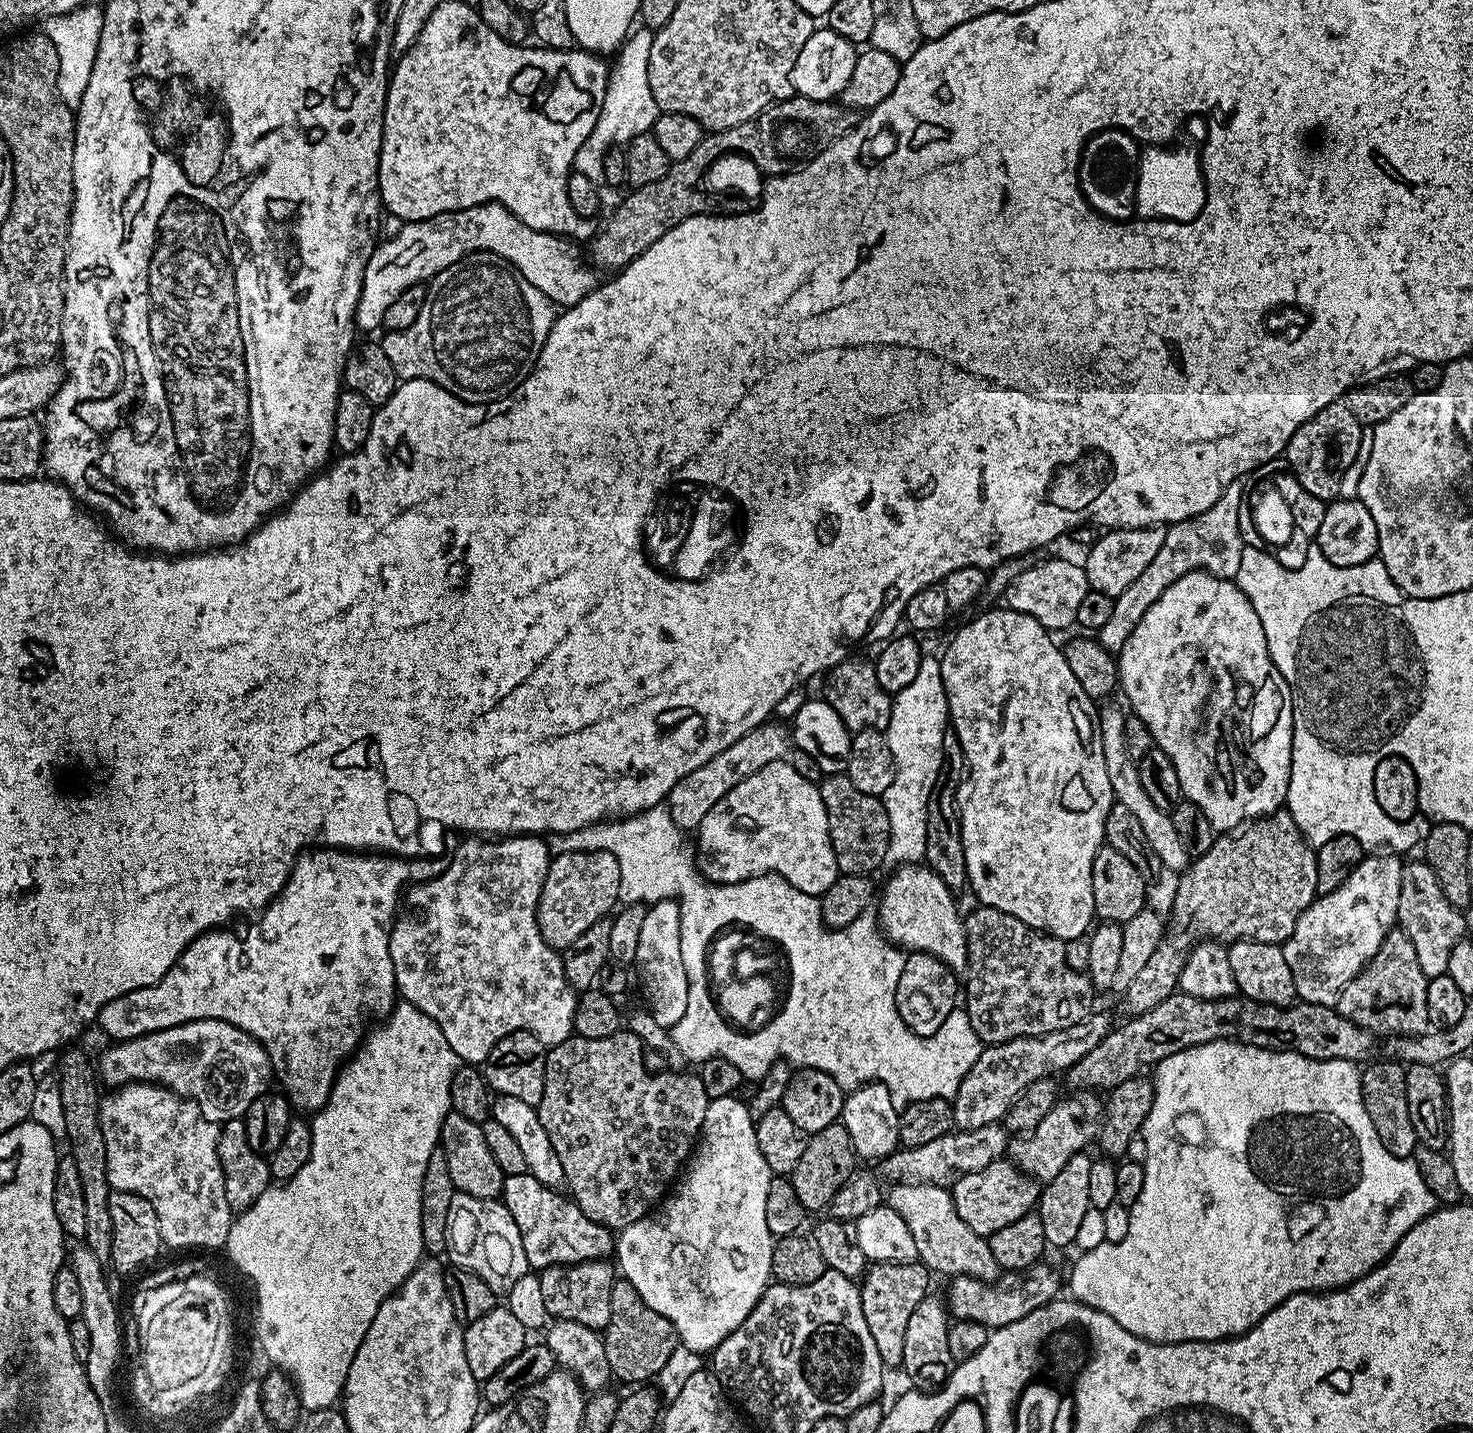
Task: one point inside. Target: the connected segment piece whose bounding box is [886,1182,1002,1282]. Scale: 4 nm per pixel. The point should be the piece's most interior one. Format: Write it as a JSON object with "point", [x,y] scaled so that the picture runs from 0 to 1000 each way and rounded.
{"point":[641,867]}

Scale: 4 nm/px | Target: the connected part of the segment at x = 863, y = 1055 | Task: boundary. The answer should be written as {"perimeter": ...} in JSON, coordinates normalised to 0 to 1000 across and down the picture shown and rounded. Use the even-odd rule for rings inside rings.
{"perimeter":[[[446,562],[444,564],[439,564],[438,567],[433,567],[430,569],[424,569],[423,571],[415,571],[412,574],[408,574],[406,575],[401,575],[401,576],[398,576],[395,579],[392,579],[392,581],[384,581],[380,583],[378,583],[376,586],[376,592],[377,595],[409,595],[411,594],[414,596],[417,596],[417,599],[420,599],[420,604],[421,605],[421,627],[420,630],[422,632],[424,631],[437,631],[438,632],[442,632],[443,631],[446,631],[447,628],[452,628],[454,627],[460,627],[460,630],[462,632],[462,657],[463,657],[463,671],[464,672],[464,678],[467,680],[467,690],[468,691],[468,699],[466,699],[466,708],[463,708],[463,713],[460,713],[456,718],[455,719],[456,721],[456,726],[460,730],[460,733],[464,736],[465,740],[470,741],[470,740],[473,740],[472,741],[477,741],[479,740],[481,740],[483,737],[489,737],[490,738],[493,738],[496,741],[498,741],[498,744],[501,744],[501,747],[504,750],[505,750],[506,754],[513,755],[516,754],[520,749],[520,747],[523,747],[523,744],[527,740],[534,740],[536,742],[540,744],[541,746],[544,745],[555,745],[555,747],[558,747],[561,749],[563,749],[563,752],[566,752],[566,755],[569,755],[569,758],[574,761],[581,760],[585,757],[589,756],[591,755],[596,755],[599,756],[601,759],[603,759],[603,762],[604,762],[606,770],[607,770],[607,773],[609,775],[613,775],[614,772],[616,770],[619,770],[621,768],[626,768],[626,768],[633,768],[635,766],[640,766],[641,767],[648,767],[650,763],[650,758],[652,757],[653,752],[656,751],[658,748],[659,745],[664,740],[665,738],[665,735],[667,733],[667,729],[665,728],[665,725],[664,724],[664,722],[661,722],[661,716],[659,716],[659,710],[657,710],[656,706],[654,705],[648,705],[645,708],[642,710],[642,713],[640,713],[640,716],[633,723],[621,723],[620,720],[615,716],[615,713],[612,713],[612,710],[610,708],[610,705],[608,704],[608,689],[610,688],[610,682],[612,680],[612,677],[614,676],[614,671],[615,669],[614,665],[612,664],[609,659],[606,659],[605,656],[603,655],[602,653],[600,652],[595,640],[593,639],[591,636],[586,636],[585,639],[582,641],[580,641],[580,643],[577,643],[577,646],[574,646],[574,648],[563,648],[560,645],[559,641],[558,641],[558,638],[557,637],[557,626],[556,625],[551,625],[550,624],[547,624],[544,621],[542,621],[539,619],[536,615],[534,615],[534,613],[531,613],[530,611],[527,611],[526,610],[522,610],[521,611],[510,611],[508,614],[504,614],[504,615],[501,615],[500,617],[485,617],[481,615],[477,611],[475,605],[474,605],[474,595],[471,591],[470,587],[470,589],[467,586],[464,586],[464,583],[466,583],[465,579],[462,578],[458,574],[458,571],[453,567],[453,563]]]}

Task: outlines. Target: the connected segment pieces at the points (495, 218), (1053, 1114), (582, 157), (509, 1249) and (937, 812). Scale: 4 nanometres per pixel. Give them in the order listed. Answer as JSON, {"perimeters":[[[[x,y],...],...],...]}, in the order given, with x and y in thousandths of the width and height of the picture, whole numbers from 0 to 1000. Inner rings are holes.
{"perimeters":[[[[340,142],[319,144],[316,147],[297,149],[291,154],[280,154],[275,156],[272,159],[274,160],[270,165],[265,165],[261,170],[261,168],[256,170],[253,179],[250,181],[250,185],[247,189],[246,202],[242,211],[242,230],[255,228],[257,230],[261,225],[262,216],[265,216],[265,213],[267,211],[267,208],[270,208],[270,205],[273,205],[282,198],[288,198],[293,196],[294,193],[296,193],[300,188],[303,188],[306,184],[311,183],[319,176],[338,177],[343,183],[349,185],[354,191],[354,194],[357,194],[357,197],[360,197],[360,200],[365,200],[365,202],[368,202],[368,205],[371,205],[372,209],[377,214],[392,212],[396,207],[399,207],[406,198],[406,195],[405,195],[404,193],[405,191],[400,186],[398,181],[398,185],[396,185],[396,181],[394,179],[393,174],[388,171],[390,170],[388,167],[378,165],[376,162],[363,161],[360,158],[357,158],[357,155],[352,154],[348,148],[341,145]]],[[[730,761],[727,764],[726,768],[718,767],[717,771],[707,783],[705,783],[701,790],[688,792],[684,796],[684,809],[707,827],[712,826],[721,817],[721,814],[729,808],[729,805],[737,803],[739,800],[738,798],[746,793],[749,778],[747,766],[744,766],[746,764],[741,761]]],[[[437,18],[432,19],[420,34],[418,40],[418,45],[417,44],[415,45],[413,51],[413,61],[410,64],[406,85],[403,85],[403,91],[401,91],[398,99],[392,102],[391,108],[390,119],[398,121],[398,124],[405,127],[409,126],[411,107],[416,105],[417,102],[426,101],[426,98],[433,94],[442,91],[446,81],[449,79],[448,75],[444,71],[440,54],[443,27],[443,23],[441,20]]],[[[310,832],[308,839],[305,839],[303,876],[309,884],[325,889],[337,903],[344,903],[352,892],[360,888],[352,853],[344,841],[339,837],[328,837],[316,832]]],[[[644,509],[641,512],[641,531],[637,540],[637,546],[631,554],[631,560],[629,565],[629,596],[627,602],[632,606],[642,618],[651,621],[657,617],[656,599],[653,593],[653,576],[652,576],[652,563],[649,559],[649,553],[654,546],[656,534],[654,524],[650,518],[650,512]]]]}

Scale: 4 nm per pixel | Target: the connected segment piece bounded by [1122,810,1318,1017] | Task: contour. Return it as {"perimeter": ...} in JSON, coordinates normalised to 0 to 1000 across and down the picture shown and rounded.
{"perimeter":[[[874,565],[848,574],[838,582],[826,583],[821,593],[811,598],[807,605],[800,609],[800,613],[801,615],[798,617],[798,623],[796,625],[796,642],[794,639],[790,655],[788,657],[786,663],[783,663],[781,671],[778,671],[778,675],[773,680],[773,682],[770,682],[770,685],[767,685],[767,688],[762,690],[763,703],[766,710],[774,709],[778,705],[786,702],[786,699],[794,696],[796,693],[800,690],[802,674],[807,664],[811,662],[813,657],[819,655],[826,657],[853,656],[871,659],[872,657],[876,655],[876,652],[878,652],[881,641],[895,625],[893,595],[885,585],[883,578]]]}

